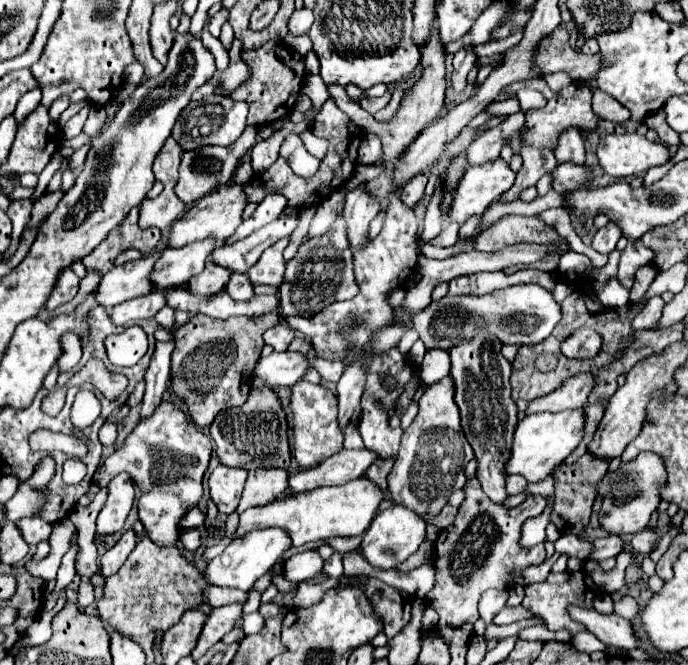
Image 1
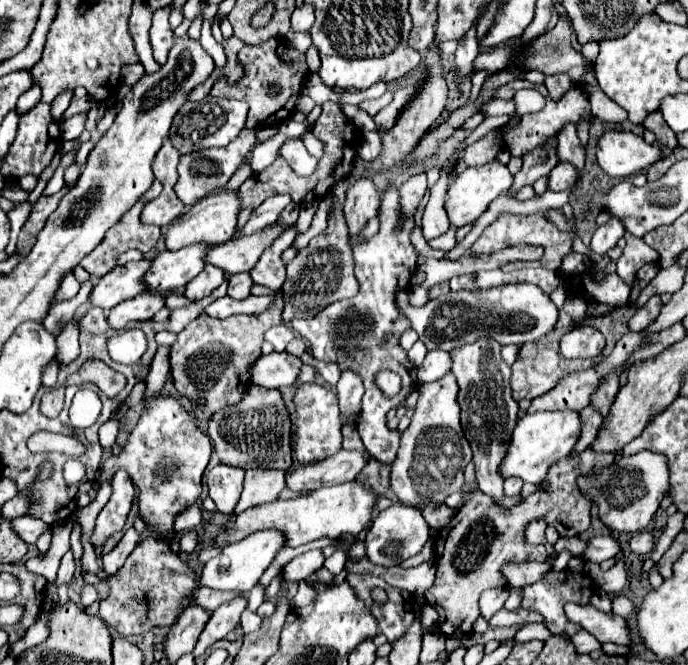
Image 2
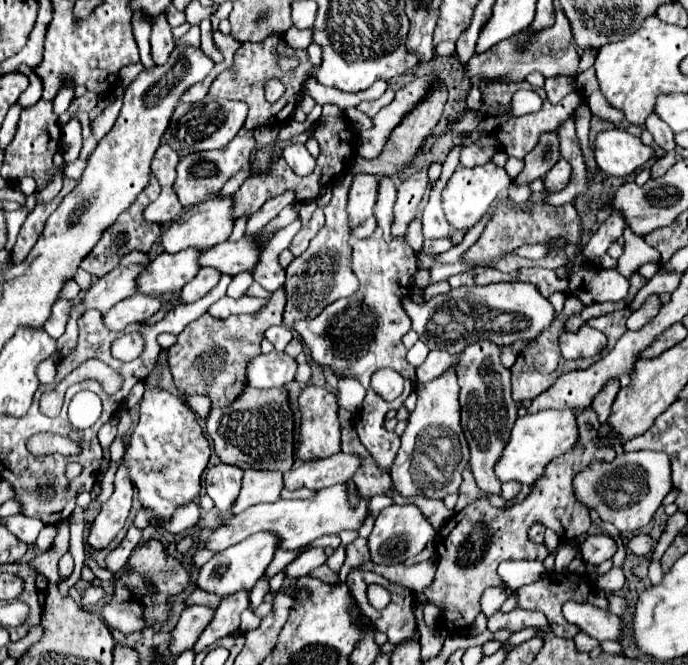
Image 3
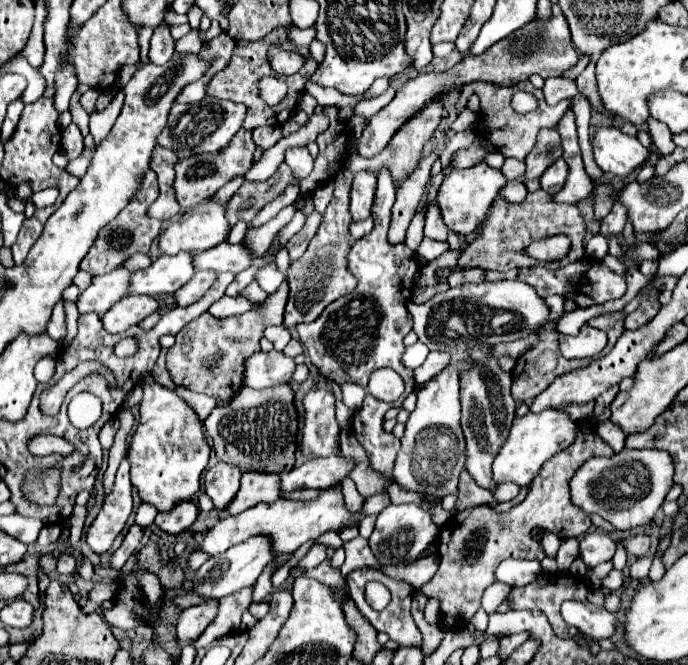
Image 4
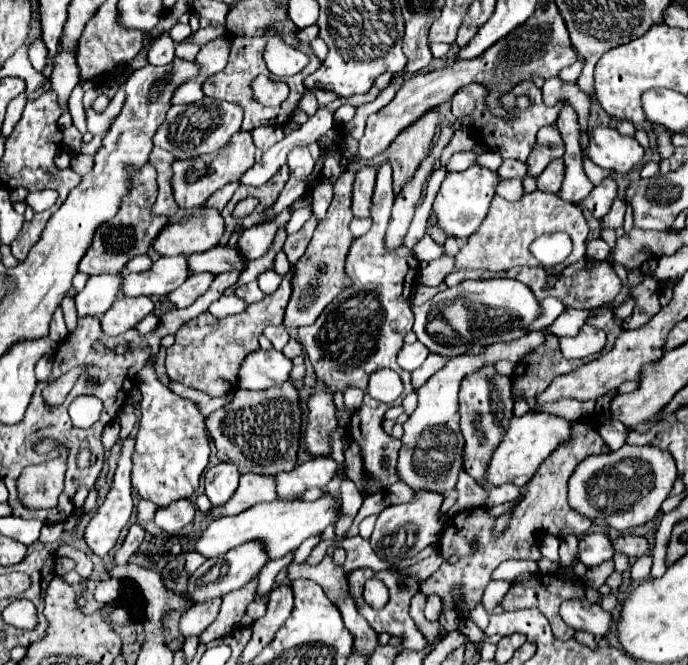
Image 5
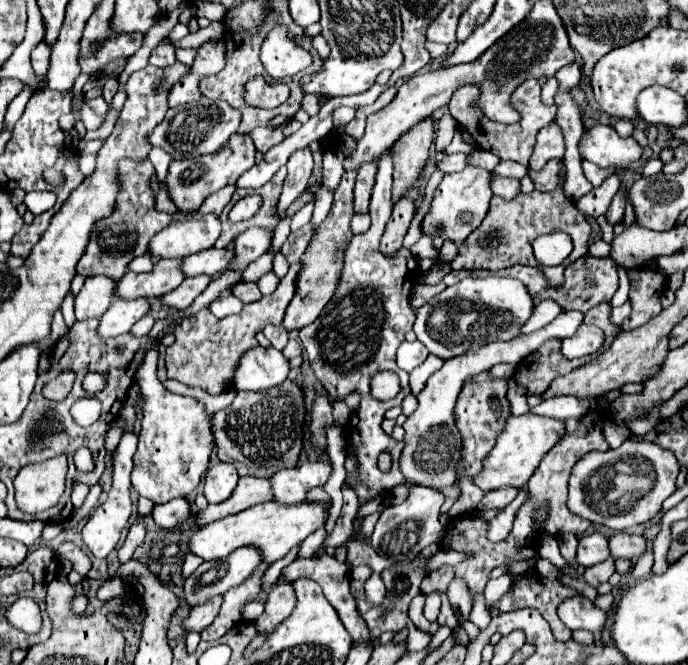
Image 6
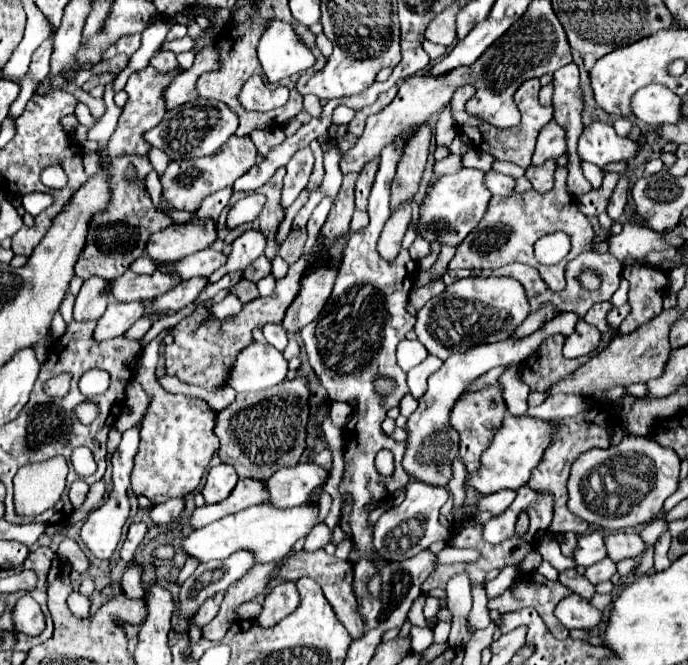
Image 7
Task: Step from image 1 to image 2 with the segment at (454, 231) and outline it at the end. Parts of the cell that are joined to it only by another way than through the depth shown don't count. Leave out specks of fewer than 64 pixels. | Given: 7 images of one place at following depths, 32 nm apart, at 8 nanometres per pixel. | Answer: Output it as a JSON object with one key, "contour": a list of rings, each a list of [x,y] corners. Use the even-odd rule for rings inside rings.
{"contour":[[[452,230],[448,234],[436,238],[436,240],[428,240],[428,246],[434,248],[434,250],[450,250],[454,244],[456,244],[456,240],[454,240],[454,232]]]}

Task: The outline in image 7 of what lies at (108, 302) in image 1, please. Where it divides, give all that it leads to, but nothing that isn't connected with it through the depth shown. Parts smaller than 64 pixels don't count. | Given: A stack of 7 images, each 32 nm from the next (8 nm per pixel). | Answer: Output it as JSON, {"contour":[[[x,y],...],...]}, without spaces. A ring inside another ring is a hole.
{"contour":[[[94,276],[92,280],[86,280],[76,296],[76,304],[74,304],[74,320],[82,322],[82,320],[98,320],[106,306],[108,300],[104,300],[104,296],[100,296],[100,288],[104,288],[106,280],[100,280],[98,276]]]}

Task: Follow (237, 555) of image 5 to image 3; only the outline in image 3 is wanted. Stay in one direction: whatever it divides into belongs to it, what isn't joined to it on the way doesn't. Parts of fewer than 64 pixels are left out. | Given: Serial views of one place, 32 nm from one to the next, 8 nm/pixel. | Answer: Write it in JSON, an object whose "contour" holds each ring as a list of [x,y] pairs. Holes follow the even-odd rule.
{"contour":[[[260,532],[250,536],[248,540],[220,552],[220,556],[212,556],[198,572],[196,578],[196,588],[210,592],[210,594],[218,594],[218,596],[226,596],[226,594],[234,594],[240,590],[252,590],[252,586],[256,584],[256,580],[264,574],[264,570],[268,568],[268,564],[272,562],[276,552],[276,536],[272,536],[270,532]]]}

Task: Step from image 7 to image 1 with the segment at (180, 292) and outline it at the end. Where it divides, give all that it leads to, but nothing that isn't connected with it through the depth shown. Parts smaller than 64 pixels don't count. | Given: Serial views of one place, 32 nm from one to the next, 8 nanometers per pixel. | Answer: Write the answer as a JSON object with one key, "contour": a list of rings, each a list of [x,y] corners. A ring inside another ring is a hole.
{"contour":[[[206,264],[204,272],[200,272],[198,276],[194,276],[188,284],[192,294],[198,296],[206,296],[206,294],[216,294],[224,284],[228,284],[230,274],[226,272],[226,268],[220,268],[216,264]]]}

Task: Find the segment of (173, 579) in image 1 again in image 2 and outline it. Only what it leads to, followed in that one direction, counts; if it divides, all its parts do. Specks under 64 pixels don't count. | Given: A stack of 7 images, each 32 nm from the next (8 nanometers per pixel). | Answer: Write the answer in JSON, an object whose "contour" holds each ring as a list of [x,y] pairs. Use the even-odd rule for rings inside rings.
{"contour":[[[146,538],[128,556],[124,568],[108,578],[110,596],[100,600],[100,618],[122,636],[142,634],[156,626],[170,626],[180,614],[182,598],[190,596],[200,584],[198,576],[170,550],[168,544]]]}

